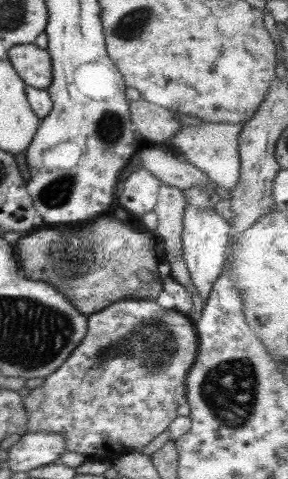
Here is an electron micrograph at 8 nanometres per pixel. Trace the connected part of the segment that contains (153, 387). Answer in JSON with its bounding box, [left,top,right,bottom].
[22,299,197,461]

